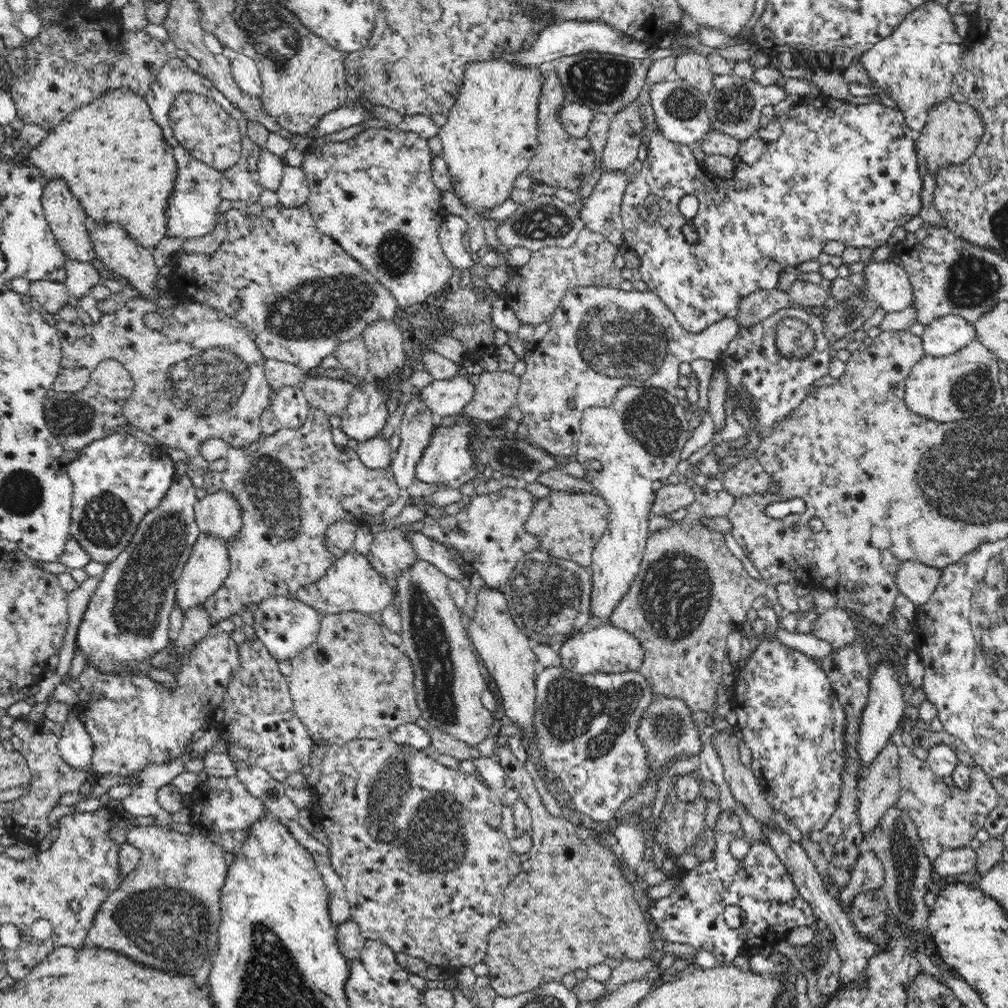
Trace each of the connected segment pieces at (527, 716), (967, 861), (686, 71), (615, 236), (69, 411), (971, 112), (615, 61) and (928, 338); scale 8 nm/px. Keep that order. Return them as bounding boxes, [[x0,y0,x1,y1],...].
[[467,587,540,738],[931,845,977,876],[675,53,715,94],[578,171,629,246],[43,359,135,451],[915,98,985,175],[550,51,652,116],[921,314,977,358]]

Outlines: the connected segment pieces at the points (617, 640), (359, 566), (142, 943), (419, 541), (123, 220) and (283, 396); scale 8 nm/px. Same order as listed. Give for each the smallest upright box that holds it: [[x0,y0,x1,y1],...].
[[559,625,644,674],[297,549,394,614],[88,824,234,974],[404,532,469,581],[28,88,177,250],[269,386,311,429]]

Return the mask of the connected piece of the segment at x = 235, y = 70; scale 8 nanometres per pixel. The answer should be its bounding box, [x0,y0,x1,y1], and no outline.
[223,47,262,97]

